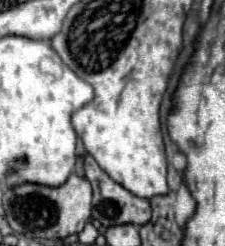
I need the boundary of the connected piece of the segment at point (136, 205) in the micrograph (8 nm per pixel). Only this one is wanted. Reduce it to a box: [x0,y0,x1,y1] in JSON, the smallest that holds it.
[84,155,150,227]

